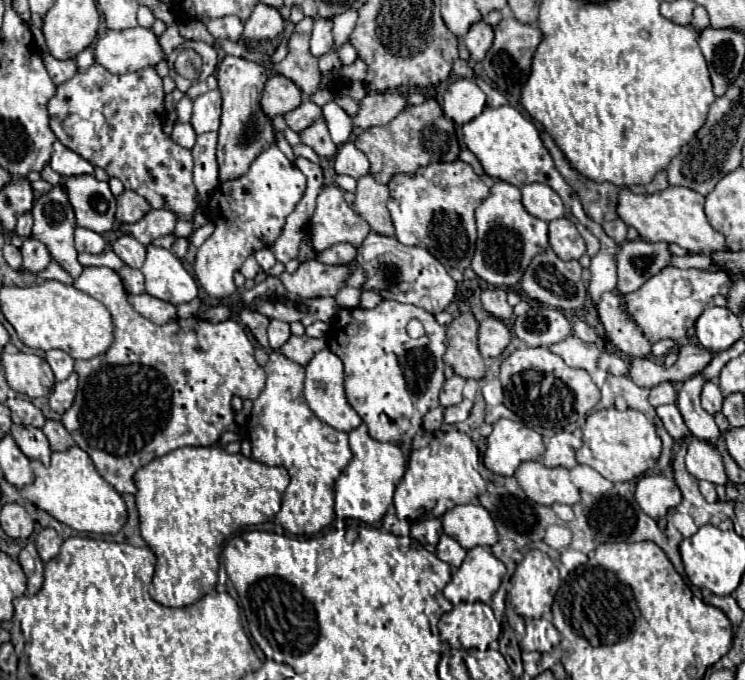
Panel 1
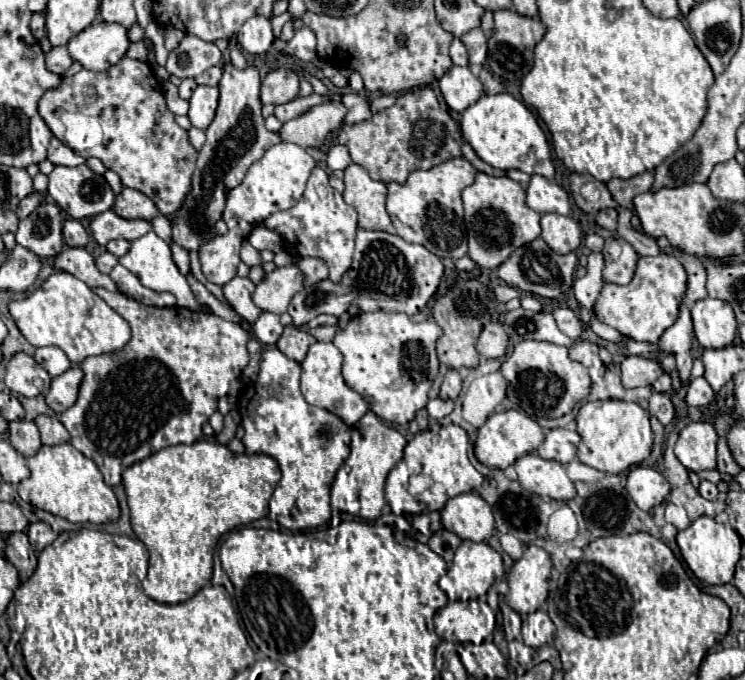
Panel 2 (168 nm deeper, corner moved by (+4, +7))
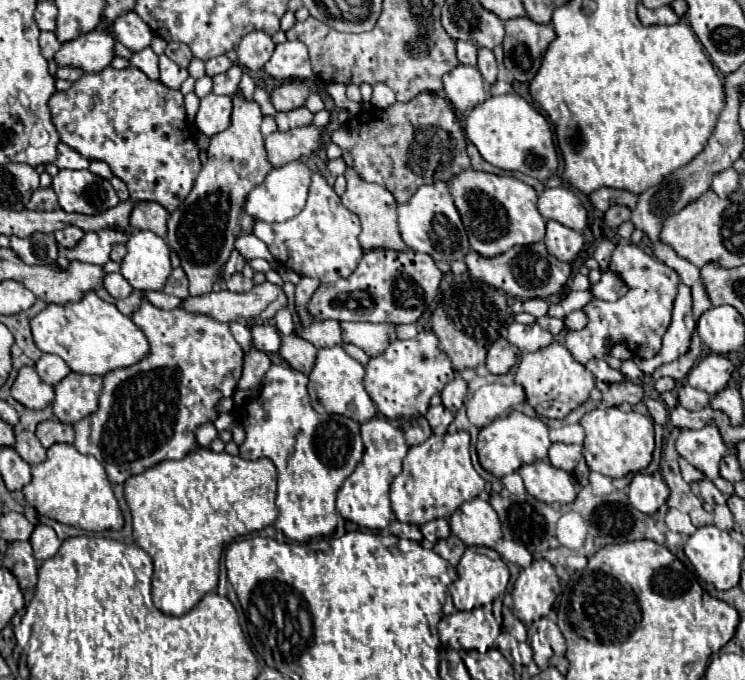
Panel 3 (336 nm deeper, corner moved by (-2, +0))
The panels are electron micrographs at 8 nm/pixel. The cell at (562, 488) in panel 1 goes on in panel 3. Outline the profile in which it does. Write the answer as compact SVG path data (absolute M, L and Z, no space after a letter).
M550 456L532 464L526 464L518 470L524 480L524 486L530 496L546 504L572 504L576 500L576 486L572 476L550 464Z

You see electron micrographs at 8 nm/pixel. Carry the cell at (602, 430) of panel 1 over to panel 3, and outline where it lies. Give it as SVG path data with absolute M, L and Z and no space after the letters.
M596 408L584 414L580 426L586 432L583 456L592 472L610 478L624 478L630 472L642 472L652 462L654 422L640 412L624 412L620 408Z

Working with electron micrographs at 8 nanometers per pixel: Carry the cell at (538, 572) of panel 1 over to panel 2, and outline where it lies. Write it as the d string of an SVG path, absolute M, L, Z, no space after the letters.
M530 545L508 573L508 605L520 615L538 611L548 597L550 573L550 555L542 547Z

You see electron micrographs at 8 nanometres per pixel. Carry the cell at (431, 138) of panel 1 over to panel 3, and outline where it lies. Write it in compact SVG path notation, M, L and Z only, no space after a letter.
M422 92L410 102L396 102L386 110L362 110L332 134L332 142L342 148L342 158L348 166L366 182L388 188L398 202L408 202L422 184L450 180L470 168L460 120L450 102L434 92Z

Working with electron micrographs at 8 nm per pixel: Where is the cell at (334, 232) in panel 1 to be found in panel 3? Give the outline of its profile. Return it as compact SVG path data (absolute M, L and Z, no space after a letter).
M320 174L312 176L310 194L304 210L282 222L282 224L266 224L256 222L254 234L270 248L274 258L292 268L300 276L312 276L320 282L336 282L340 278L348 278L362 258L362 246L358 242L360 220L354 212L344 208L340 196L326 184Z

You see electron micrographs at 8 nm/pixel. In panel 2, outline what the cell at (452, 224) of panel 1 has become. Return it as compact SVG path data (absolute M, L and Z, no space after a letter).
M450 159L428 171L412 171L404 185L388 185L386 209L396 227L396 233L408 241L424 245L430 253L440 259L460 259L468 253L466 247L466 227L464 227L464 207L460 193L474 181L476 169L464 159Z

